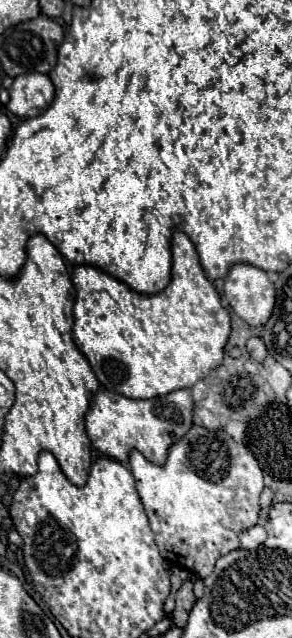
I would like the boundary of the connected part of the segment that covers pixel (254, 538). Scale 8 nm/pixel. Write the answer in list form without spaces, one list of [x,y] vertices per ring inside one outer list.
[[[253,526],[253,528],[249,528],[241,534],[241,548],[255,550],[257,546],[261,546],[265,542],[265,538],[267,538],[265,528],[263,526]]]

